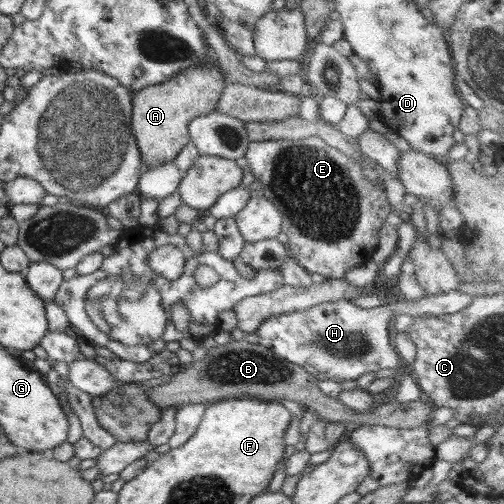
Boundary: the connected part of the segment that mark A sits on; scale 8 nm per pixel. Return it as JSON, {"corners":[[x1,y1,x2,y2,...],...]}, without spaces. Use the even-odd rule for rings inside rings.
{"corners":[[208,64,186,68,171,79,132,93,132,130,143,166,151,167,173,161,184,146,191,142,188,128,190,121,216,110,225,85,219,68]]}

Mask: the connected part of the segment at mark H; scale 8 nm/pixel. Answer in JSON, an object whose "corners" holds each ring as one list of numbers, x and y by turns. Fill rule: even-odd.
{"corners":[[450,291,442,294,435,294,430,296,425,296,420,300,403,300,398,301,395,306,390,304,382,304,371,309,358,307,352,302,352,300,344,299,337,300,336,302,323,302,322,304,317,304,316,306,311,306,304,310,298,310,296,312,289,312,286,314,279,314,278,316,270,316,266,320,262,321,262,324,257,328,255,333,258,335,259,342,258,344,273,350,280,358,291,362,292,364,297,364,302,368,305,368,310,374,313,374,318,380,333,380,341,384,344,380,357,380,365,372,375,372,377,370,382,370,382,368,393,368,393,369,403,369,405,366,405,361,396,353,396,349,390,345,390,339,388,339,388,324,393,321,393,318,396,314,408,314,413,317,423,316,423,315,432,315,432,316,442,316,445,314,454,314,463,308,466,308,473,301,473,296,466,293,458,291]]}

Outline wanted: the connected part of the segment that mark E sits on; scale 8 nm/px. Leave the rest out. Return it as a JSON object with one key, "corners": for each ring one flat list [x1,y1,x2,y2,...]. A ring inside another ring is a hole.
{"corners":[[319,136,298,140,250,141,245,156,252,174,264,184,264,198,272,202,282,215,281,231,287,234,285,244,292,257,311,275,342,279,352,268,372,259,378,246,378,230,392,211,385,190,362,174,356,159,340,152]]}

